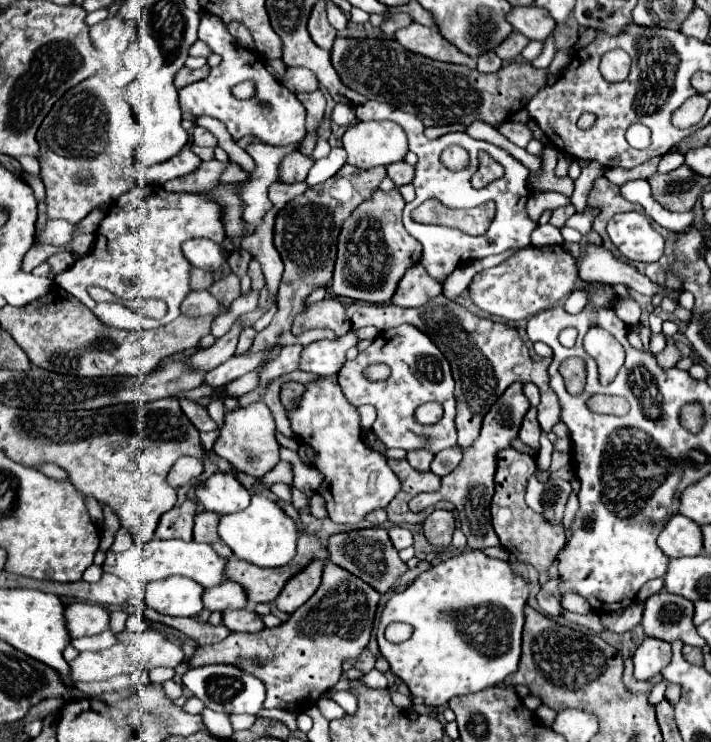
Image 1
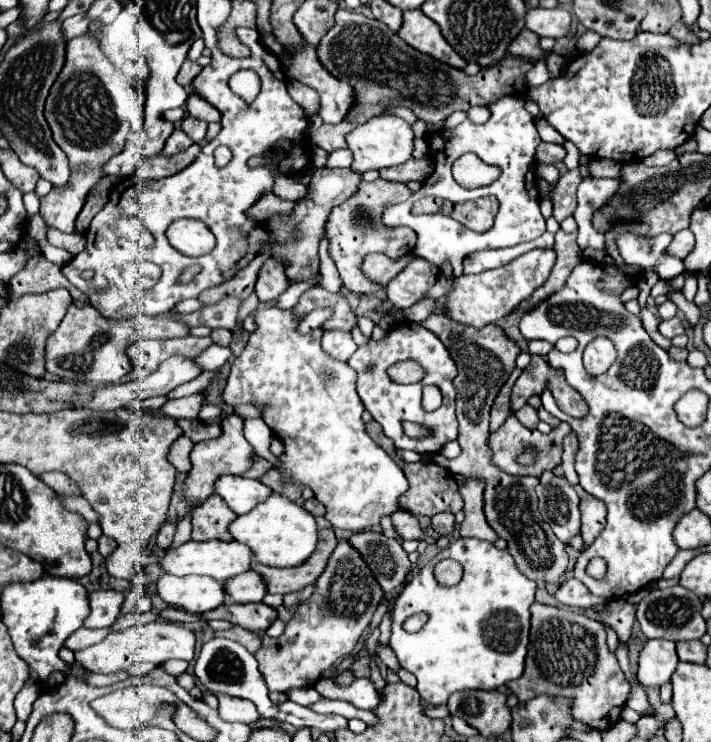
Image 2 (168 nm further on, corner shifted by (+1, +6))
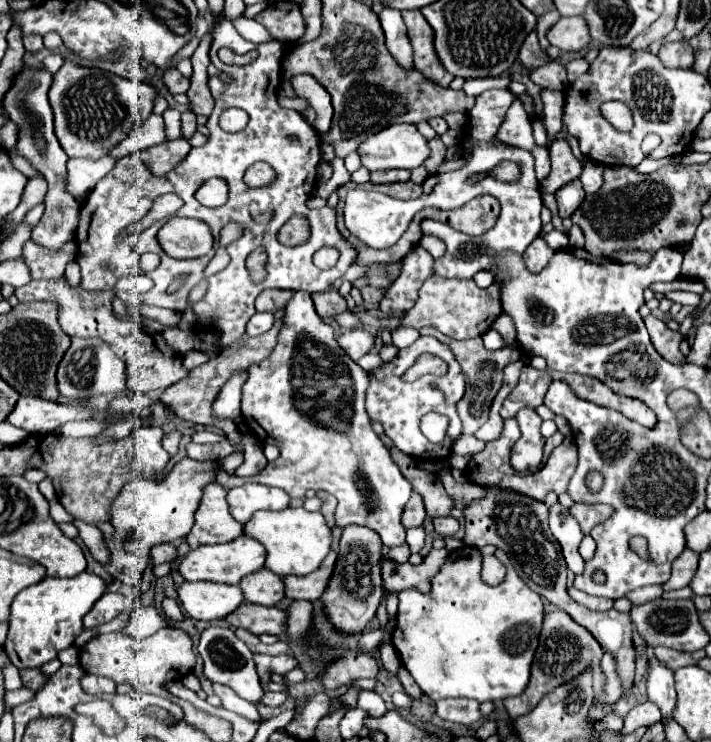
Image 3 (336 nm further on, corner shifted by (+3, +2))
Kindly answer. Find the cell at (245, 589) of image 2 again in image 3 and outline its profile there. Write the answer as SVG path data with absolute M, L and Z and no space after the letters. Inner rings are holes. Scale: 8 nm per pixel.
M260 569L256 573L250 573L240 581L240 589L244 593L244 601L280 601L284 599L284 583L280 575L270 573L268 569Z

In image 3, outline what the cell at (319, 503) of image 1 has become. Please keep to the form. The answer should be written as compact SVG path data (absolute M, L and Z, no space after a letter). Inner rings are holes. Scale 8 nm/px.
M330 551L328 557L322 561L320 569L312 571L310 575L304 577L284 577L284 595L288 599L308 599L308 601L316 601L326 585L328 579L332 575L334 569L334 561L336 561L336 553Z

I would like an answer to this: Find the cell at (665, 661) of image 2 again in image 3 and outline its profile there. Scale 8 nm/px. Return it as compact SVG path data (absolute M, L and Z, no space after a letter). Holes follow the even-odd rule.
M648 651L648 699L656 703L662 711L662 717L672 717L672 709L676 703L676 691L674 691L674 671L668 669L662 661L656 661L654 651Z

